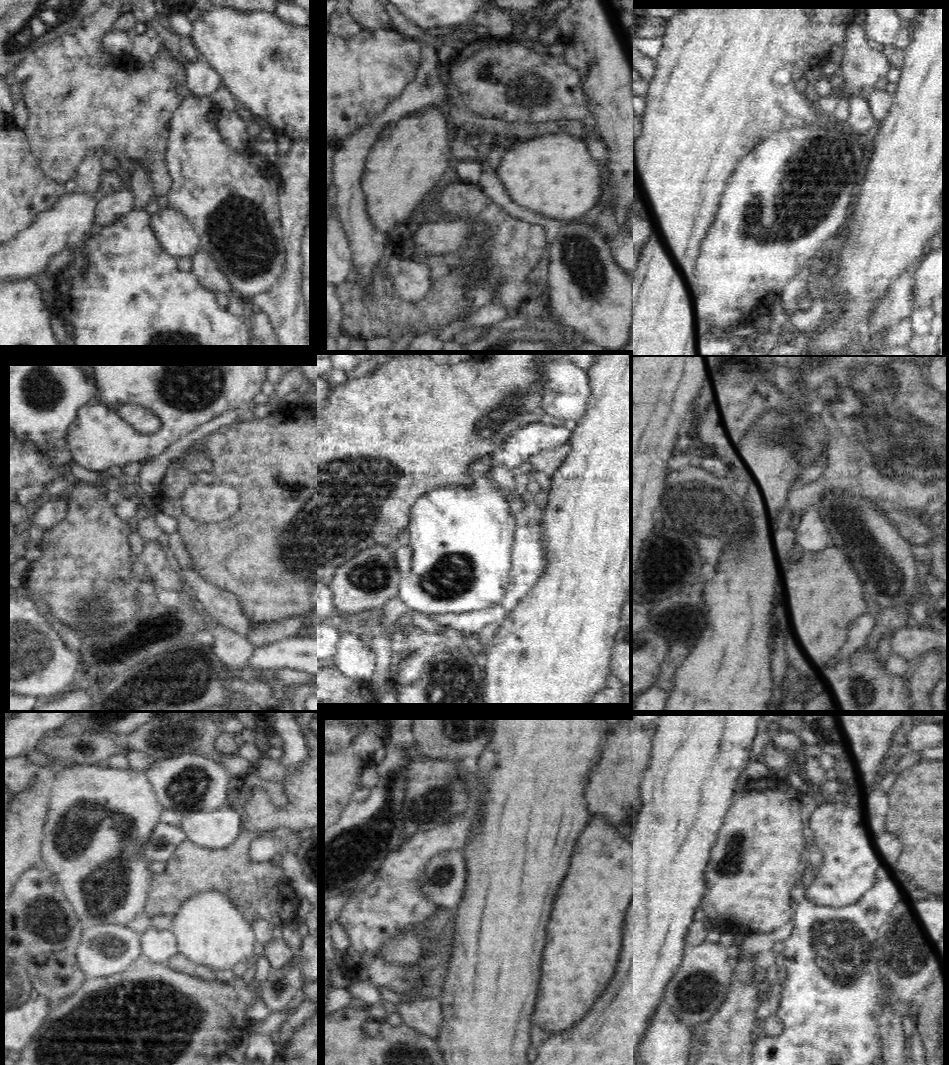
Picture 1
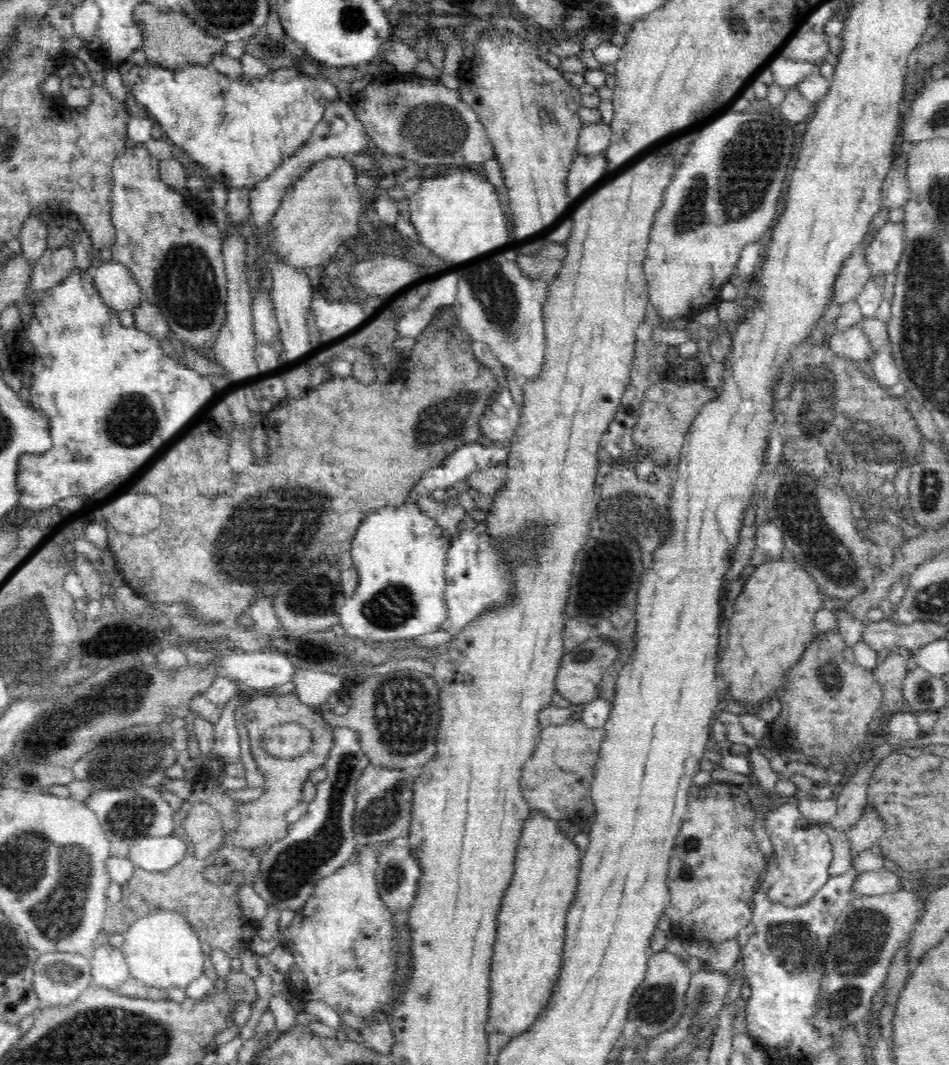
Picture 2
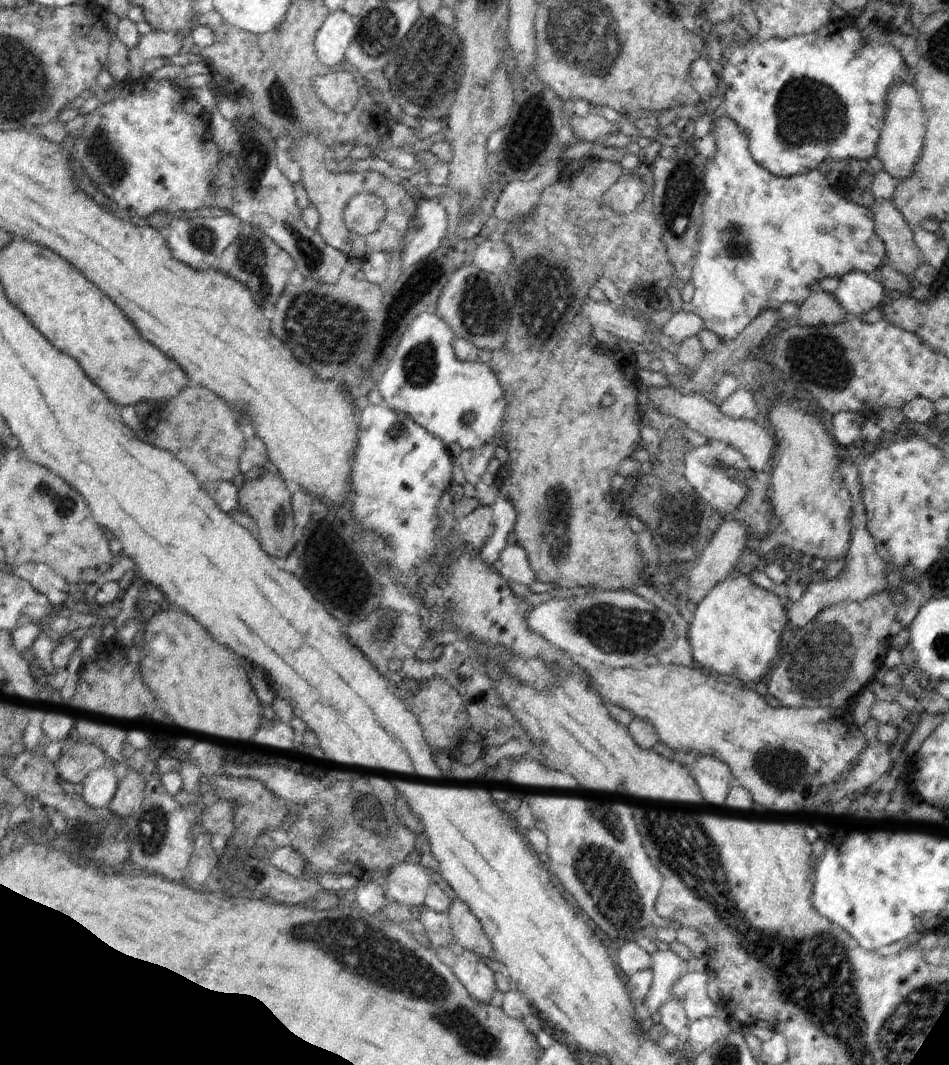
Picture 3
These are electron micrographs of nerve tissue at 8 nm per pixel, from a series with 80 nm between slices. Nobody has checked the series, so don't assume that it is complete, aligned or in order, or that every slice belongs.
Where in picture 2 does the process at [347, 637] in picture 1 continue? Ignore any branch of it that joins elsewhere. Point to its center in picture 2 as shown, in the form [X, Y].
[313, 688]

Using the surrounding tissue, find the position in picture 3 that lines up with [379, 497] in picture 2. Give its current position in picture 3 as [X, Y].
[516, 415]

